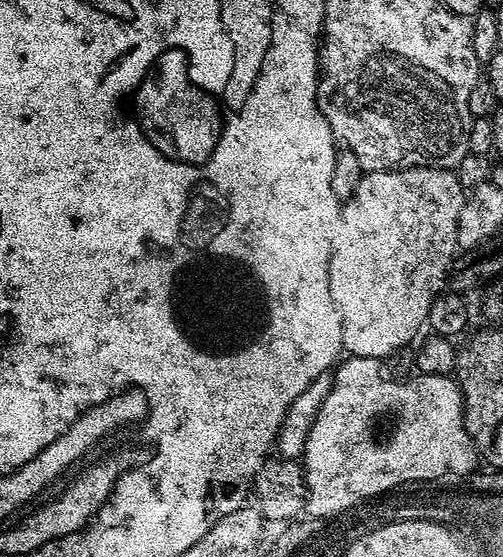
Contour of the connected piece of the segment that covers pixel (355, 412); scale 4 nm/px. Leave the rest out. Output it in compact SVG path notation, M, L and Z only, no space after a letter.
M349 356L332 371L333 387L327 392L327 400L323 400L323 408L319 408L319 416L315 416L315 422L307 432L303 455L309 465L310 509L313 513L333 513L362 494L382 490L402 479L433 477L442 471L467 475L479 462L477 447L465 427L461 387L452 377L418 373L417 378L396 382L381 371L381 366L376 358Z

